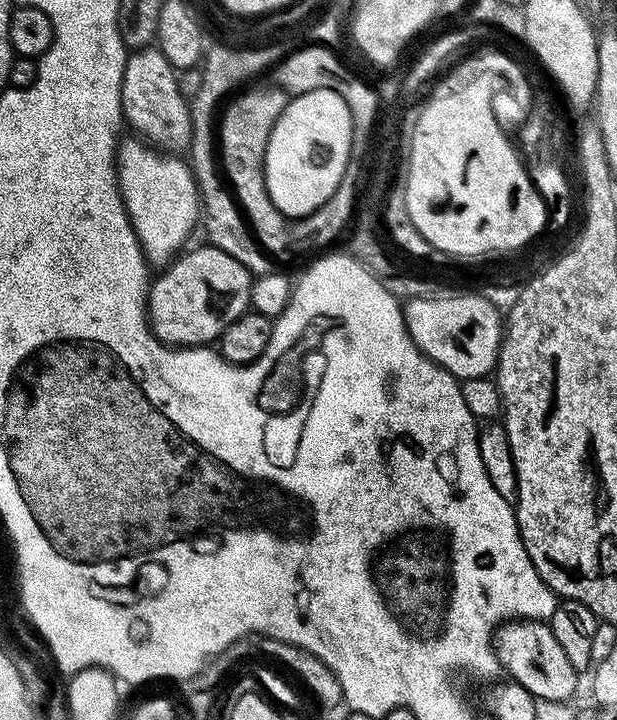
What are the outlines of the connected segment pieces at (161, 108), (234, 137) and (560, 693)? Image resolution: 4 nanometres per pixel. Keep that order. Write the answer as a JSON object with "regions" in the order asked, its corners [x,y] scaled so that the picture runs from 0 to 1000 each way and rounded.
{"regions":[[[[241,64],[212,74],[214,79],[201,83],[201,101],[198,103],[198,136],[194,147],[199,165],[216,178],[222,190],[232,192],[241,201],[264,208],[272,214],[292,214],[310,201],[311,171],[308,169],[308,144],[301,138],[301,128],[292,124],[285,113],[287,96],[259,74],[258,65]]],[[[415,119],[397,121],[387,131],[378,132],[353,167],[353,222],[360,229],[368,260],[382,275],[407,264],[407,250],[415,250],[417,268],[433,268],[428,221],[434,193],[470,138],[468,129],[452,119],[408,121]]],[[[827,861],[801,879],[804,917],[812,929],[838,950],[854,958],[869,971],[925,974],[934,964],[937,931],[924,925],[904,886],[898,886],[893,865],[872,861]]]]}

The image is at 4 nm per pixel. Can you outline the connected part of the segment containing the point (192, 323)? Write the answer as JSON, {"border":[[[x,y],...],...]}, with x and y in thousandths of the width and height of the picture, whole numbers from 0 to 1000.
{"border":[[[327,339],[327,342],[314,346],[310,351],[300,349],[293,351],[263,379],[254,388],[253,385],[245,390],[240,404],[240,442],[246,461],[258,469],[259,475],[277,482],[326,482],[339,479],[352,474],[363,461],[366,453],[387,442],[392,435],[404,432],[408,415],[408,394],[412,390],[410,382],[402,372],[392,369],[389,364],[376,358],[365,349],[353,347],[350,343],[339,339]]]}

